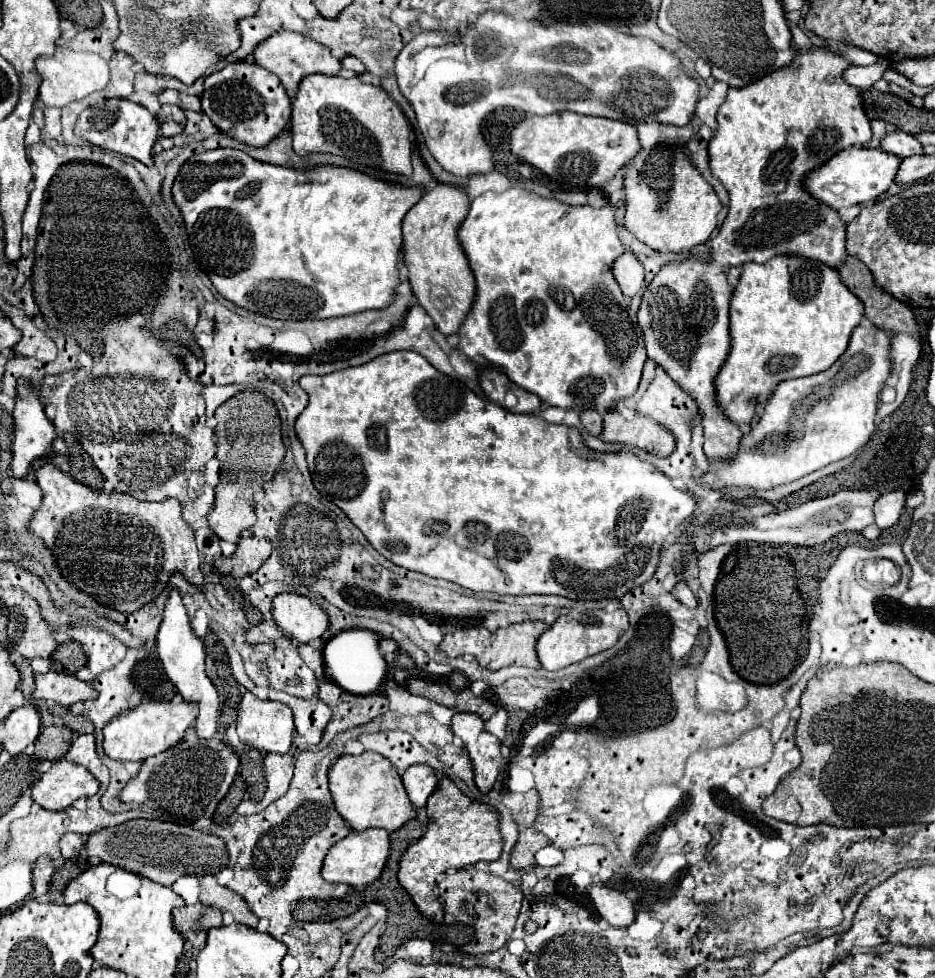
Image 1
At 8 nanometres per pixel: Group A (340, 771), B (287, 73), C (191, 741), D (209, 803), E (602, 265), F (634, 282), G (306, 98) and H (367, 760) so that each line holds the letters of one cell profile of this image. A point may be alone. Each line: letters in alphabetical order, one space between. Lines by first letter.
A H
B
C D
E
F
G

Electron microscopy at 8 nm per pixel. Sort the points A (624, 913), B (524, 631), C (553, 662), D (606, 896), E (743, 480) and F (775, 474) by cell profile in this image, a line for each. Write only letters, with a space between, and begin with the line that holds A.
A D
B
C
E F

